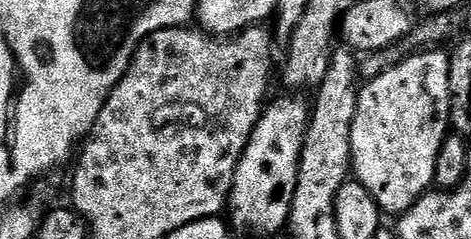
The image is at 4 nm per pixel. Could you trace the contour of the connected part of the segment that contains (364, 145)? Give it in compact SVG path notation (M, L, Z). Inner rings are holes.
M428 49L411 55L401 65L362 84L351 126L351 166L354 178L377 201L380 212L398 217L432 190L440 145L449 133L444 116L449 111L449 58L442 50Z

